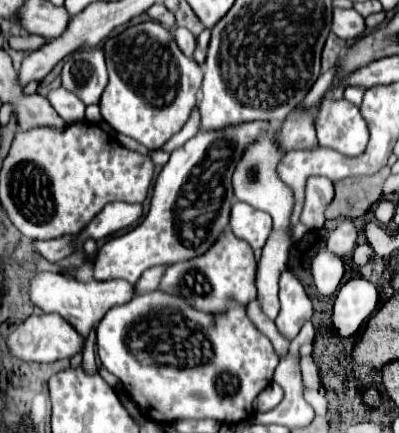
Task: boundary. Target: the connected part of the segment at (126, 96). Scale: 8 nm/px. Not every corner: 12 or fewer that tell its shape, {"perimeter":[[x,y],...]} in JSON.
{"perimeter":[[158,21],[106,39],[100,99],[116,133],[160,149],[202,67]]}

